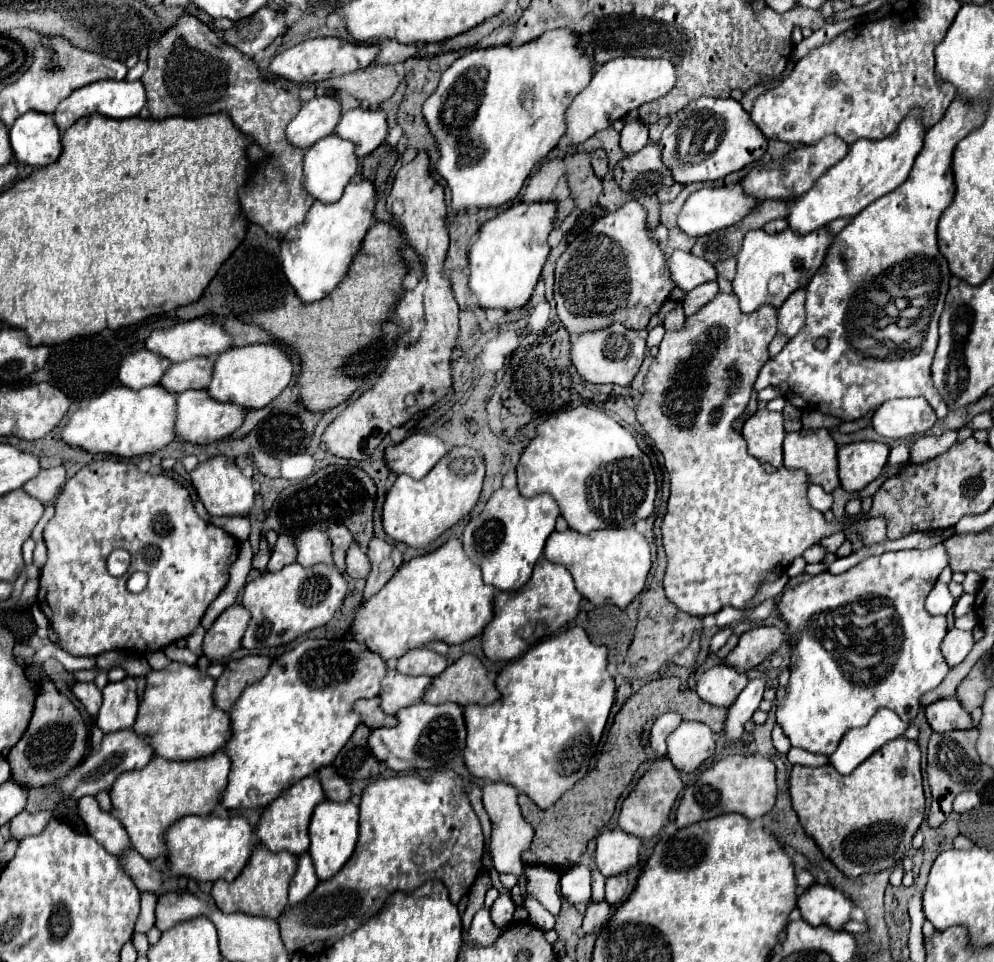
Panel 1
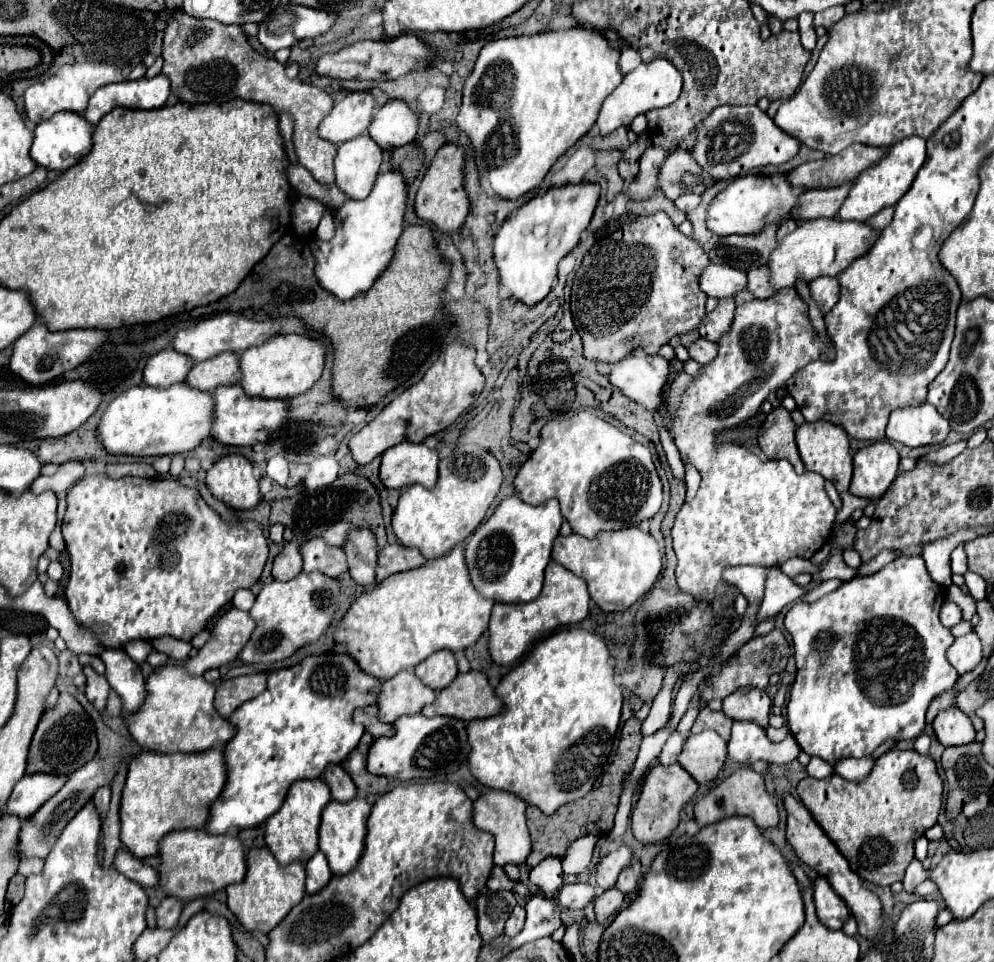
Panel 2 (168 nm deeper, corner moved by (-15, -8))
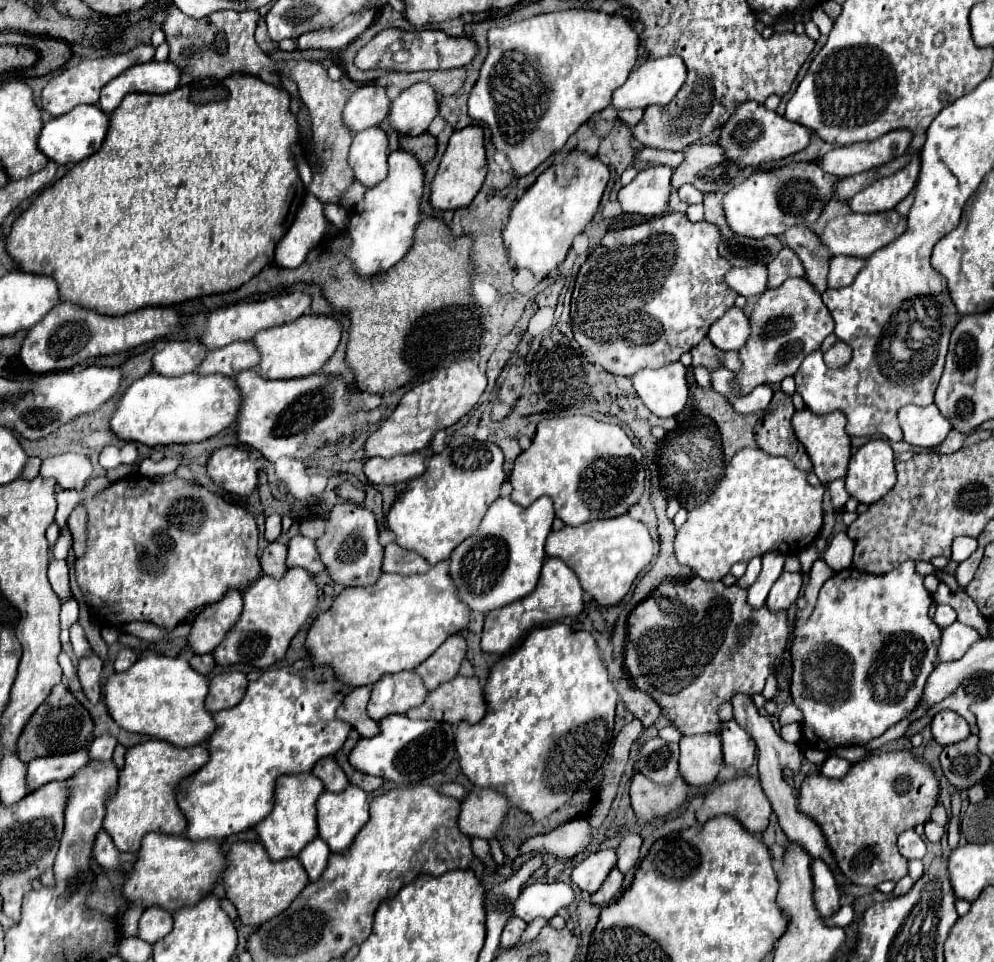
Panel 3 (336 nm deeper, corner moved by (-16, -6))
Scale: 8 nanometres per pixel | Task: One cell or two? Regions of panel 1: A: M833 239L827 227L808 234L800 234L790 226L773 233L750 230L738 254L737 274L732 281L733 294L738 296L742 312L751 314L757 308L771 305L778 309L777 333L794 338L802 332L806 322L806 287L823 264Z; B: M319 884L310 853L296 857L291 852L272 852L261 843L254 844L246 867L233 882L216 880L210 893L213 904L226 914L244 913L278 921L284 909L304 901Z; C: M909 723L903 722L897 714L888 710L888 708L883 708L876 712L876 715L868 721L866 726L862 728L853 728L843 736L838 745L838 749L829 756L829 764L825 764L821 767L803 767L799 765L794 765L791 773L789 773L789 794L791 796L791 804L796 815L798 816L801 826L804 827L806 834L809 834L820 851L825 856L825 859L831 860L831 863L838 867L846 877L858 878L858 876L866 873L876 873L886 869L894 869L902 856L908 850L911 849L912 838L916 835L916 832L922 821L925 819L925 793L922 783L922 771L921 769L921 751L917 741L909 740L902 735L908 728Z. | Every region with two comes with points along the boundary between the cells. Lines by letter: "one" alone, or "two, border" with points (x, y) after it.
A: two, border (805, 287), (798, 287), (778, 309)
B: two, border (298, 857), (295, 871), (288, 884), (289, 905)
C: two, border (901, 736), (899, 735), (878, 747), (845, 775), (838, 772), (829, 762)

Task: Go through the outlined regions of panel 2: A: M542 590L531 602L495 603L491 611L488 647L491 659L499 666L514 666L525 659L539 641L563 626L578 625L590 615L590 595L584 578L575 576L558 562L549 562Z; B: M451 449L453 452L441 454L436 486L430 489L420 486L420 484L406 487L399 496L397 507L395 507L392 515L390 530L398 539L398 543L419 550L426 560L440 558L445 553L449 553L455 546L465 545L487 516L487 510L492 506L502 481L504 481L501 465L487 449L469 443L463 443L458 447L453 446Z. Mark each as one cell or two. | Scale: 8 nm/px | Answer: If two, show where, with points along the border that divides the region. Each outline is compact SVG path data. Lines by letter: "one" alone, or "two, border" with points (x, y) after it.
A: one
B: one

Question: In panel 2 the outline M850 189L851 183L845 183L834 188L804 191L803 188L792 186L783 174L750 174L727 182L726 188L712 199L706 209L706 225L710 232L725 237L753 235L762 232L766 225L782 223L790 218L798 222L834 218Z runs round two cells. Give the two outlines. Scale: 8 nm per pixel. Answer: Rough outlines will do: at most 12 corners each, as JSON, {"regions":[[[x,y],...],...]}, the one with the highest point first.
{"regions":[[[786,175],[727,182],[706,209],[719,237],[790,219],[803,188]],[[851,183],[803,191],[790,217],[837,217]]]}

